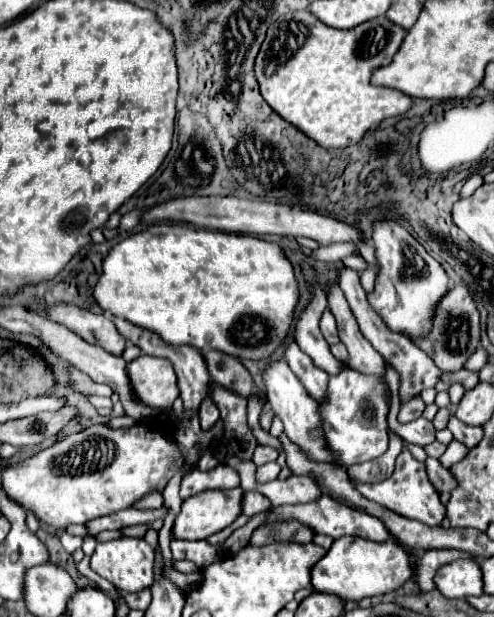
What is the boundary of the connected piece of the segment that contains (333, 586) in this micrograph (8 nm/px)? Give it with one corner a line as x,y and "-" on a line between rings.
340,537
332,543
326,557
312,569
312,587
318,593
338,595
342,601
360,601
364,597
396,591
412,575
408,553
392,541
376,543
362,537

